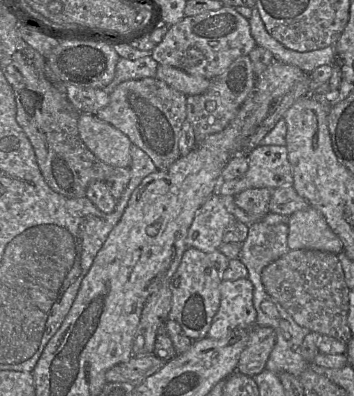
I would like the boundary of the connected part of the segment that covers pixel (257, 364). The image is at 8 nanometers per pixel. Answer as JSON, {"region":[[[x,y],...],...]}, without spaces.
{"region":[[[253,326],[242,351],[236,371],[254,377],[266,368],[266,363],[276,343],[276,331],[271,327]]]}

